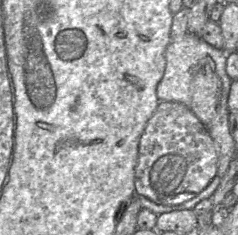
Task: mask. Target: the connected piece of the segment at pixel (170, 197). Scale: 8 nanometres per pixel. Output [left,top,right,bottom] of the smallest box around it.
[135,102,218,205]

